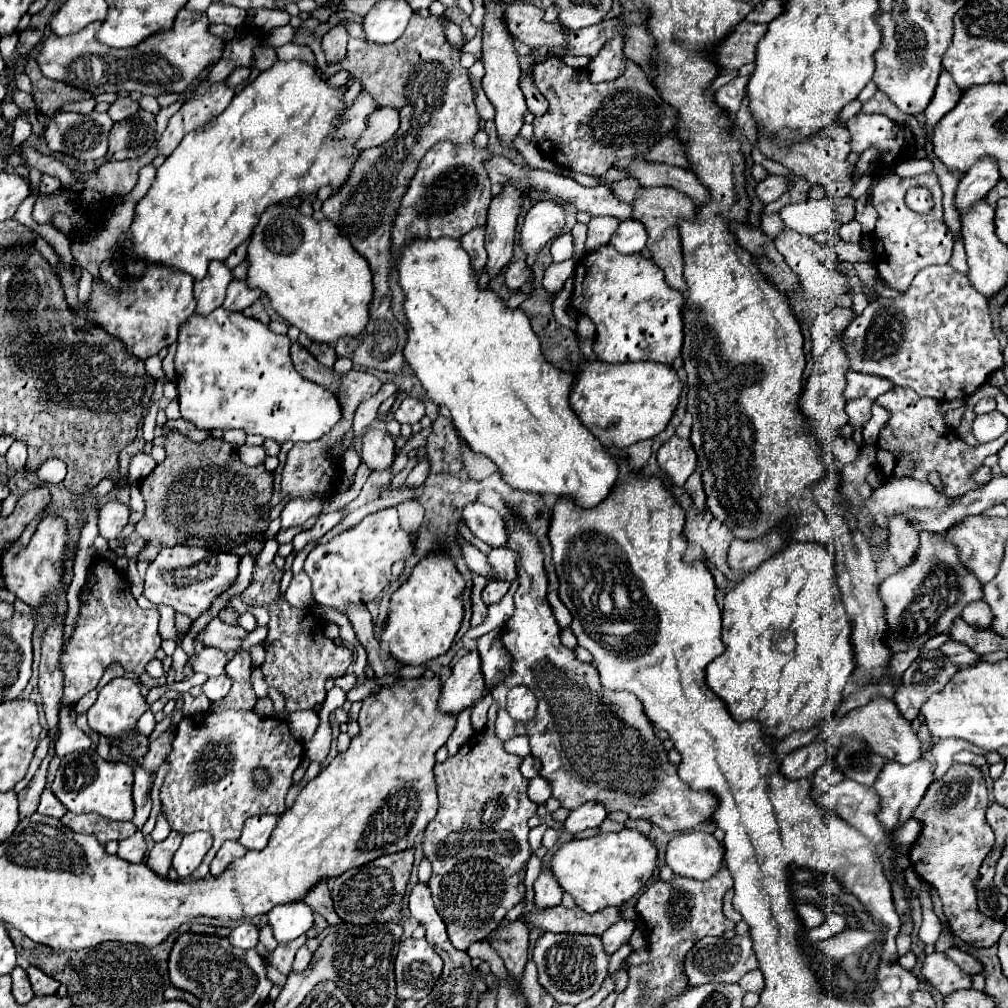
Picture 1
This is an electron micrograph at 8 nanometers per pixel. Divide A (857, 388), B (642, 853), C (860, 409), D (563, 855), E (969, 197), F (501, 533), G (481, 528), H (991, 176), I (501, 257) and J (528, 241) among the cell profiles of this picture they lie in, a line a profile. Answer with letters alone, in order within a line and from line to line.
A
B D
C
E H
F G
I
J

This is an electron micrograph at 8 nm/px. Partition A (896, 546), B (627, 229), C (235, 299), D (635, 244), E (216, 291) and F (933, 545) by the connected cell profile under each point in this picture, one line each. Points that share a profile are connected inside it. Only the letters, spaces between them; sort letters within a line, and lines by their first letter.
A
B D
C
E
F

